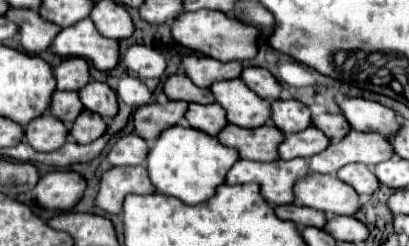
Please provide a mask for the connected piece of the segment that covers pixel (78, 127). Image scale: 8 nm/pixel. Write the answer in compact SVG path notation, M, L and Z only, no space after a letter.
M81 111L79 117L73 121L71 129L69 129L69 137L75 143L91 143L95 141L103 131L105 131L105 121L101 115L93 113L93 111Z

